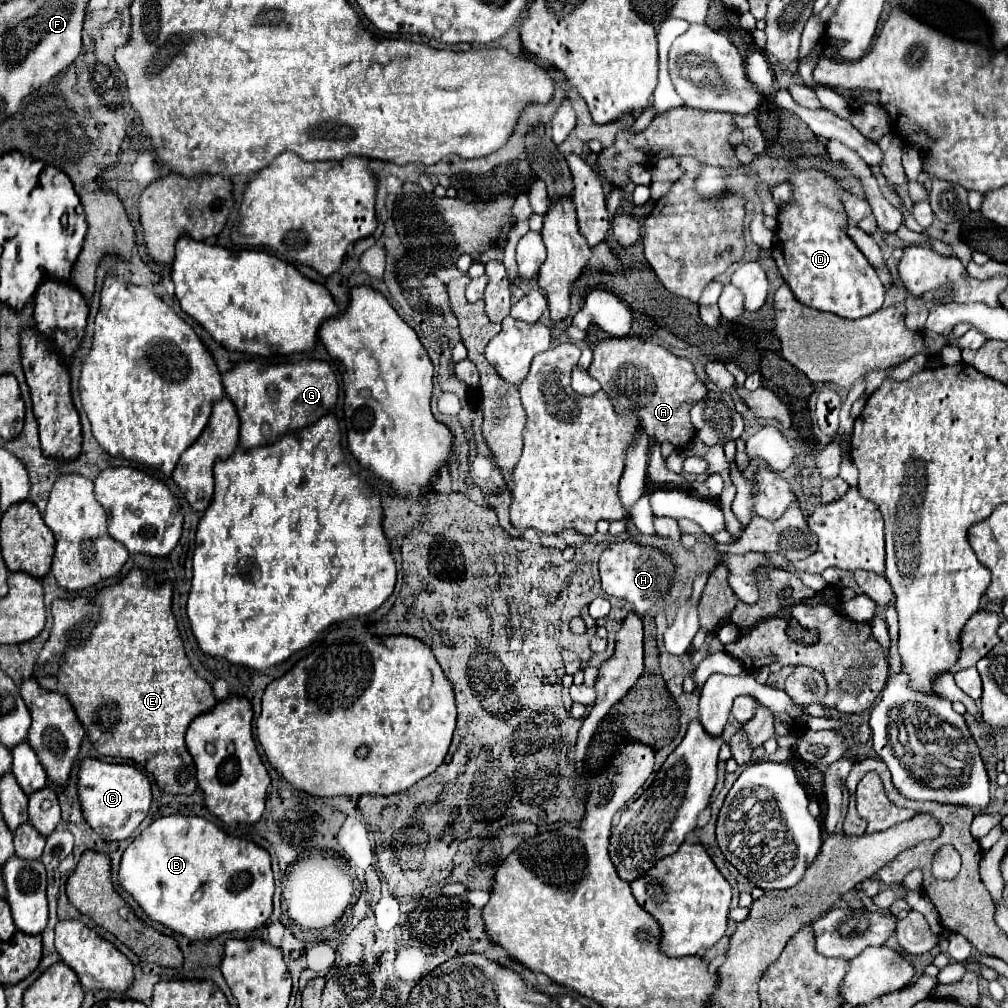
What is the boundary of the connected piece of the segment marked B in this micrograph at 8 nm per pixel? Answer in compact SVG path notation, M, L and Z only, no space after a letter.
M196 815L152 821L122 853L118 883L152 921L190 941L208 941L224 933L248 937L272 915L274 879L268 851L234 839Z

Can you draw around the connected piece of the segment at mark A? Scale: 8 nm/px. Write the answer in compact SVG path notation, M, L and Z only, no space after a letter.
M636 335L596 341L592 351L594 361L588 373L602 385L614 409L620 413L636 413L652 439L660 443L670 441L676 449L686 447L694 437L688 411L708 393L704 383L696 377L692 361L676 357L662 345L642 341Z

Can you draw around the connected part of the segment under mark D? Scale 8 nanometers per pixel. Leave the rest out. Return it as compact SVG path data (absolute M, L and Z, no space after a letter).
M812 167L790 171L788 183L792 185L792 199L778 207L772 257L794 297L806 307L844 319L860 319L876 313L884 303L884 285L846 233L848 213L840 195L850 189Z

